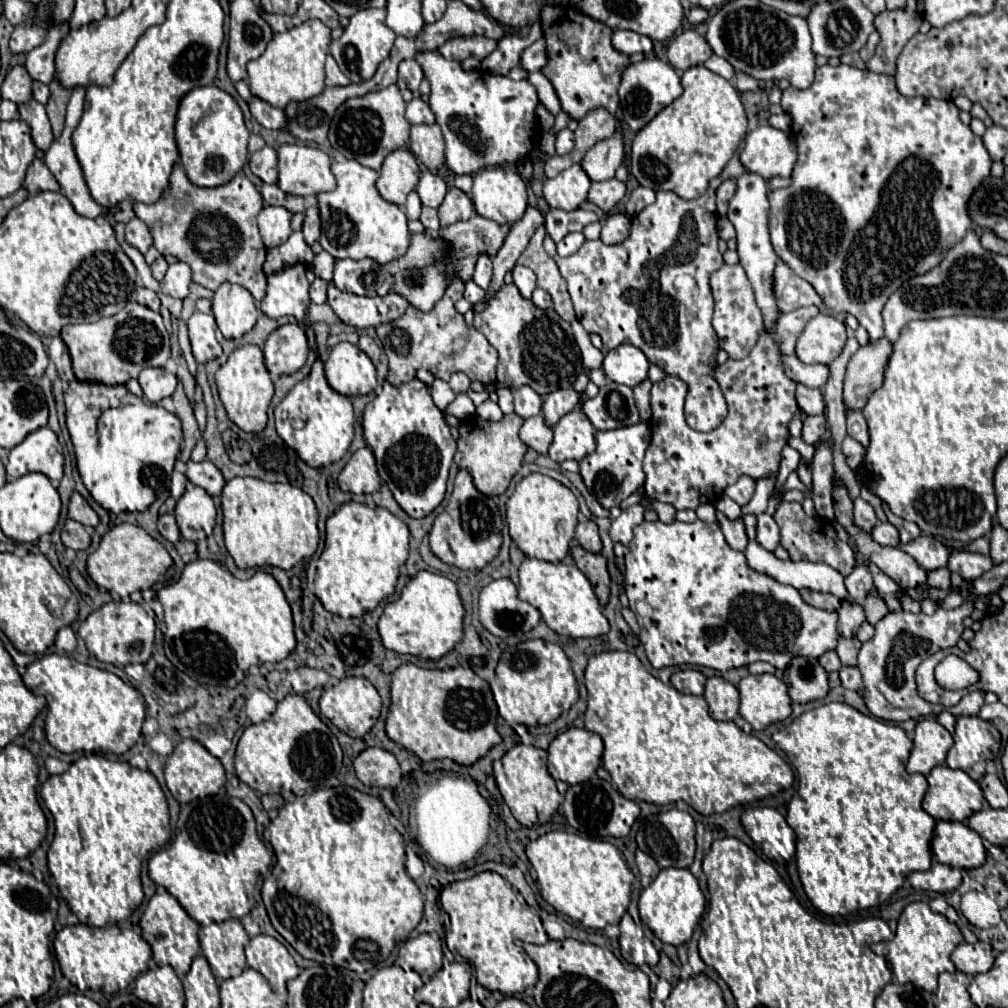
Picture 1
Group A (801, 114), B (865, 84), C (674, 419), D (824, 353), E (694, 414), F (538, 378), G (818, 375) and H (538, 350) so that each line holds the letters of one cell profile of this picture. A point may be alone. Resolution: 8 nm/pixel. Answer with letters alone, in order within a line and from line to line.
A B
C
D
E
F H
G

